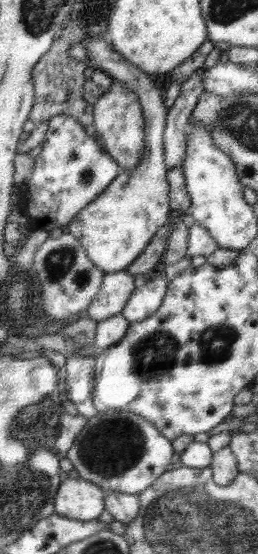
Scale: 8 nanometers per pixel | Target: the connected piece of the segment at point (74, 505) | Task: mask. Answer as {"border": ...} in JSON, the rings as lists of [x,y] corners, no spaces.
{"border":[[[64,475],[61,487],[56,494],[58,498],[58,515],[79,521],[93,521],[105,511],[105,493],[96,483],[87,482],[84,478],[72,478]]]}

